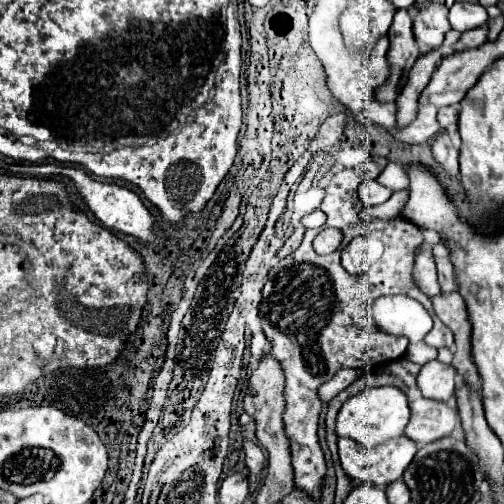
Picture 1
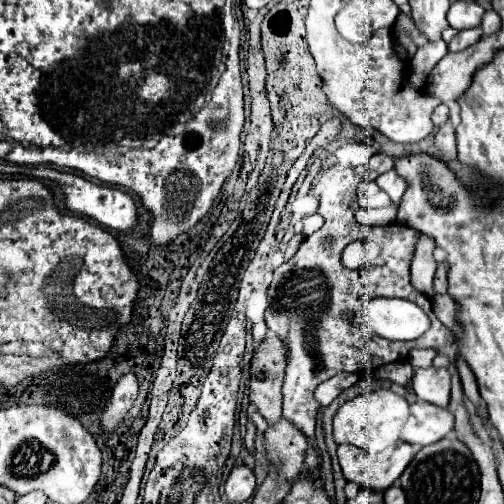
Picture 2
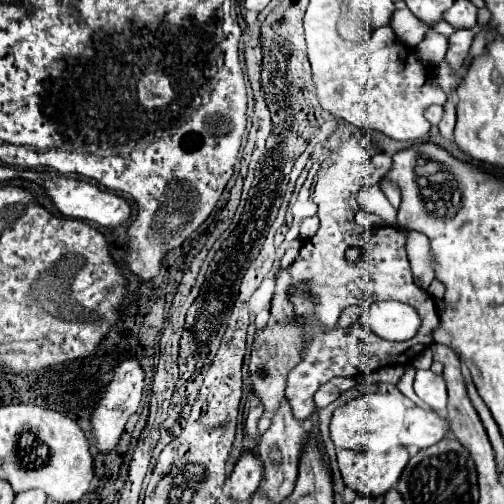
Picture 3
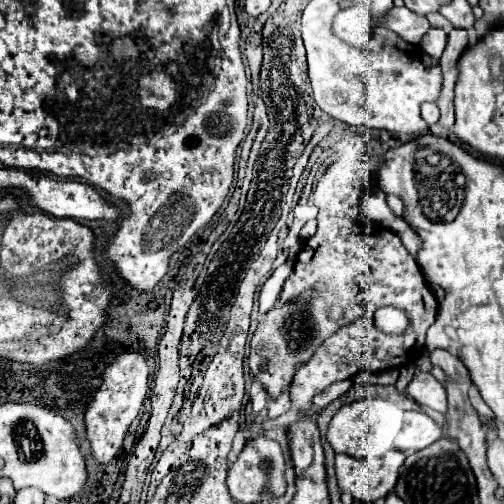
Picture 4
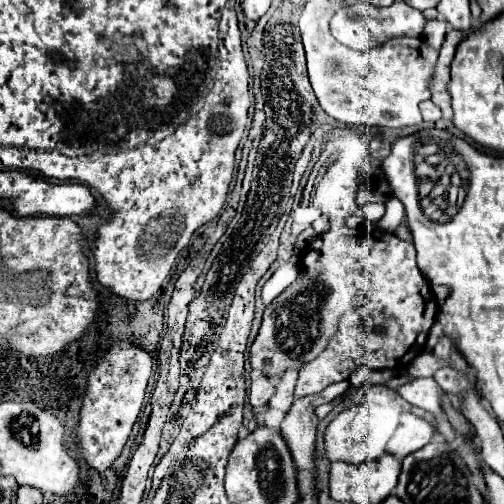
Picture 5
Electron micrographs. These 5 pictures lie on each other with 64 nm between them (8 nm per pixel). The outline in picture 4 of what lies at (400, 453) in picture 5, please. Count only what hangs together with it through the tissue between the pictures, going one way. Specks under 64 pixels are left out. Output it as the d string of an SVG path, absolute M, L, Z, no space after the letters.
M410 410L404 416L404 428L398 434L394 446L406 454L414 454L444 436L444 428L440 428L428 414Z

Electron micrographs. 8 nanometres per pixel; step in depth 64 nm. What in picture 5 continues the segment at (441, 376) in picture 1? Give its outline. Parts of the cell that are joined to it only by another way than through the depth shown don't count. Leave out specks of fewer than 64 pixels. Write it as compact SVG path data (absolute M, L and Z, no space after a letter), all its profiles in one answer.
M412 378L410 382L406 382L398 388L398 394L418 408L424 408L438 416L444 414L444 408L442 408L444 392L436 384L434 378Z

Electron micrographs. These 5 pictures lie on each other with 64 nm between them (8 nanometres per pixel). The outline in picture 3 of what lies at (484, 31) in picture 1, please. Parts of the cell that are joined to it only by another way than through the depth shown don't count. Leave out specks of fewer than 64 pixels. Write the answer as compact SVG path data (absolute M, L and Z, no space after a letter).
M456 30L450 40L448 40L448 54L446 54L446 62L452 68L460 68L460 64L464 62L464 58L468 56L468 48L474 40L474 30Z

